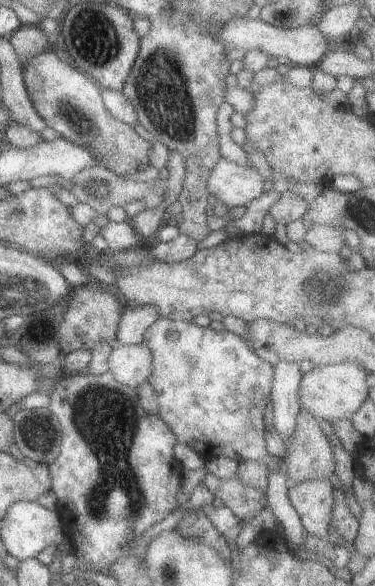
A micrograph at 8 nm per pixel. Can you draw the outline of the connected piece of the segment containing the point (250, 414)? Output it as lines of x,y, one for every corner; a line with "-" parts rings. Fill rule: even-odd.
158,318
143,332
141,343
151,352
151,369
146,382
156,395
157,417
166,423
178,443
194,449
206,461
224,456
238,463
263,463
269,468
272,486
265,490
266,507
274,522
282,527
282,537
286,539
289,549
303,548
305,530
287,499
286,465
280,463
280,458
270,456
265,451
263,412
266,403
269,403
273,366
260,359
242,337
225,329
214,331
200,327
193,321

